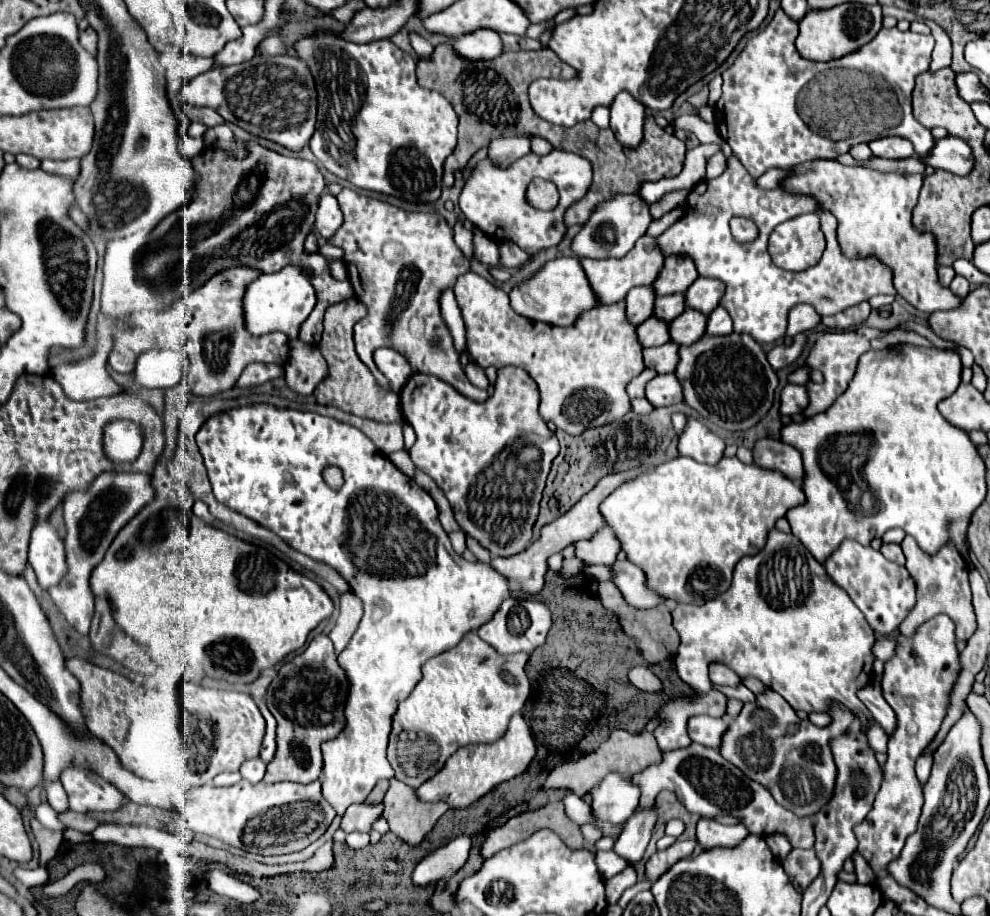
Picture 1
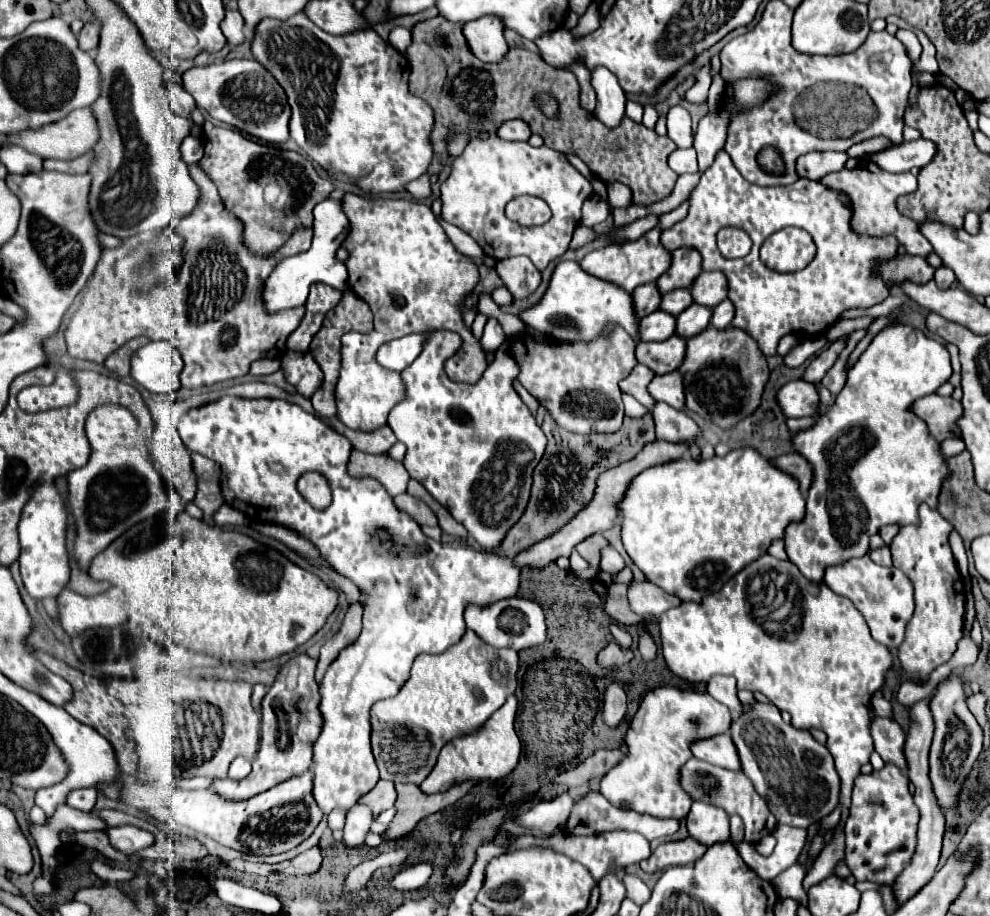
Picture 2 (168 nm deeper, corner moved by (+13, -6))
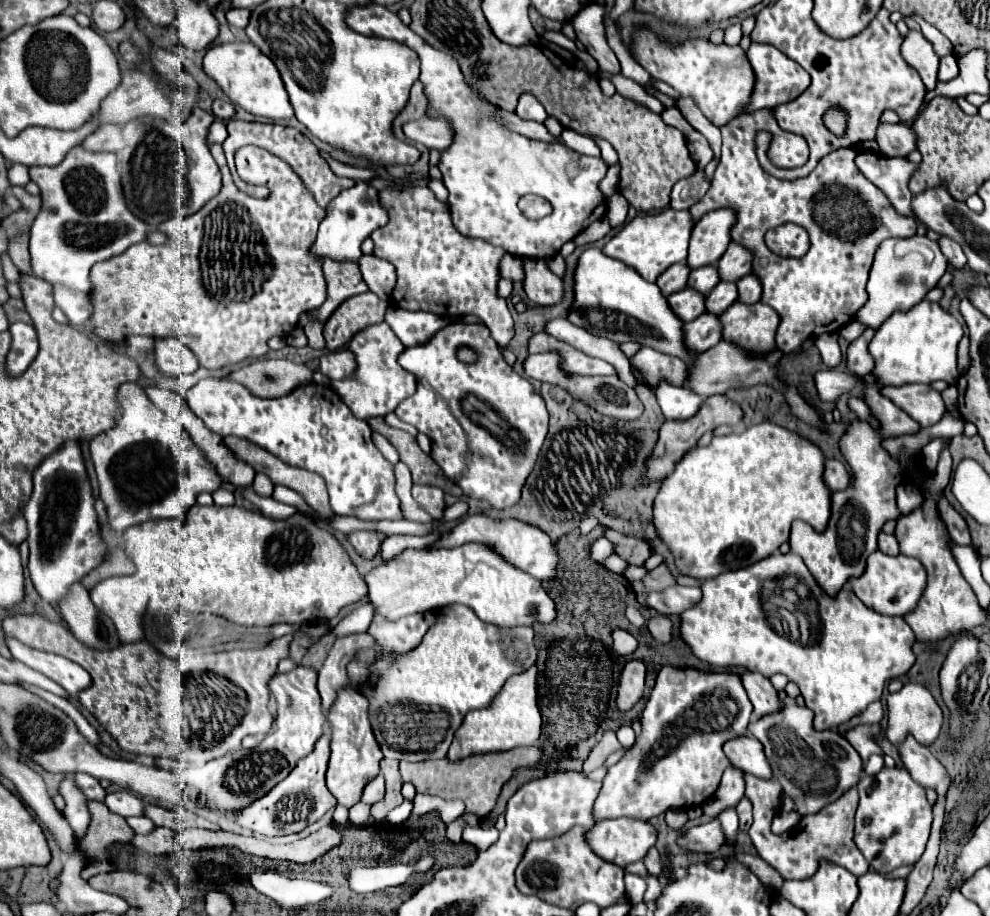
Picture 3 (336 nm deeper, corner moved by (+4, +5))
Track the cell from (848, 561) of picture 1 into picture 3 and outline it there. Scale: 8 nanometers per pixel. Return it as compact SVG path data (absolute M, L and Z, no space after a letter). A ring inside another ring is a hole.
M874 551L868 557L866 575L862 575L858 581L852 581L852 591L878 613L902 617L910 613L910 609L914 609L918 597L922 595L924 585L926 585L926 571L922 569L922 563L918 559L910 559L906 555L892 557L882 551Z

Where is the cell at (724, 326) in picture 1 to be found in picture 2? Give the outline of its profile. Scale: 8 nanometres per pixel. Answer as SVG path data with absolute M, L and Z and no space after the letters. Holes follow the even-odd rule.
M723 300L721 304L717 304L717 308L713 308L713 316L711 316L711 326L717 330L725 330L729 328L733 320L733 304L729 304L729 300Z

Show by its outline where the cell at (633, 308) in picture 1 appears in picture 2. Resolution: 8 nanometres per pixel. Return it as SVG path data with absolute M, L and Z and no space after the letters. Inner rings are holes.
M655 284L637 286L631 296L633 296L633 310L637 318L645 318L653 310L657 310L657 304L661 302L661 294L657 292Z

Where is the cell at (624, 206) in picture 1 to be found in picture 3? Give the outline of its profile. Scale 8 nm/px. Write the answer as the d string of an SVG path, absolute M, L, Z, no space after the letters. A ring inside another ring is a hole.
M698 169L694 175L680 179L674 187L672 187L672 201L670 207L672 209L688 209L694 203L698 203L706 191L710 189L710 179L706 177L704 169Z

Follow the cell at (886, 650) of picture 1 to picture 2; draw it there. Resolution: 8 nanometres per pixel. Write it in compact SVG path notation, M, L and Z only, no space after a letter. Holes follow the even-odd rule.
M925 504L919 508L919 520L917 528L901 528L889 548L893 566L911 580L915 590L915 612L905 628L905 640L897 650L897 658L905 670L927 678L933 668L945 664L955 654L957 642L963 636L965 584L949 548L953 526L937 510L925 508Z

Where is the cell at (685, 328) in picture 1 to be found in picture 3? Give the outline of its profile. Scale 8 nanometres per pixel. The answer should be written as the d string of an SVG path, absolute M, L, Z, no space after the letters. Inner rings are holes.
M720 281L716 285L716 289L710 291L710 295L706 297L706 311L722 315L736 299L738 299L738 287L736 287L736 283Z

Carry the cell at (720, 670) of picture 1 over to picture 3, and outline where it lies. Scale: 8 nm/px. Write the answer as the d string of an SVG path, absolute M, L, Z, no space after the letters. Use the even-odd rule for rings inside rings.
M744 673L742 683L744 683L744 689L746 689L752 705L754 705L754 719L774 715L782 709L778 691L772 687L770 679L762 677L760 673Z

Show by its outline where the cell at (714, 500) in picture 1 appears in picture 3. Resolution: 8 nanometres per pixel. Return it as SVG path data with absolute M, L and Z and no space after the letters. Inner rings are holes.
M776 423L746 427L742 433L714 437L708 447L696 447L672 475L668 475L654 501L654 525L672 549L676 567L694 579L718 577L726 571L748 567L770 557L790 537L790 523L802 519L816 531L824 531L830 519L832 491L824 483L824 453L810 439L788 431Z

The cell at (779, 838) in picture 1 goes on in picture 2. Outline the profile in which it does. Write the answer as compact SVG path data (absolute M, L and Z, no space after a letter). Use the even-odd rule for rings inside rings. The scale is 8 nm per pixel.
M769 834L769 836L765 836L765 838L761 838L757 844L755 844L755 848L757 848L757 852L761 854L761 856L771 856L771 852L773 852L773 848L775 848L775 838Z

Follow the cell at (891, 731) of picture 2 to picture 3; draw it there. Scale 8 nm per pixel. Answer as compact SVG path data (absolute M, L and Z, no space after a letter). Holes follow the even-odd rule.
M906 741L900 749L904 767L910 771L912 779L920 783L924 789L934 789L938 797L946 797L950 789L950 775L946 767L930 753L928 747L918 745L916 741Z

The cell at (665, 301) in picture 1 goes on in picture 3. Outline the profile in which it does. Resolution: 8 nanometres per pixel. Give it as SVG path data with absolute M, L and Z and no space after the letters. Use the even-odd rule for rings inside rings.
M704 265L700 269L692 269L690 273L690 281L688 287L698 289L700 293L710 293L716 285L718 285L720 277L718 277L718 267L716 265Z

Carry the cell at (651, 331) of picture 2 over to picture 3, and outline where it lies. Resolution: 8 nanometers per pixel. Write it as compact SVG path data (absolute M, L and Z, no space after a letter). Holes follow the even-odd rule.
M686 287L674 295L668 297L670 307L674 309L674 313L678 313L678 317L682 317L682 321L694 321L696 317L700 317L702 313L706 313L706 295L698 293L692 287Z

